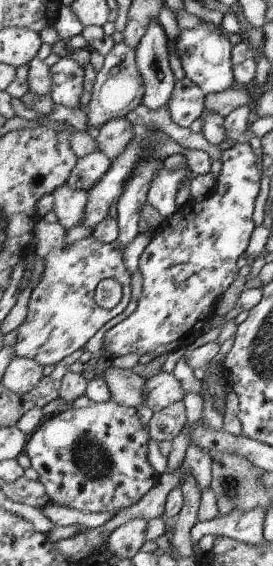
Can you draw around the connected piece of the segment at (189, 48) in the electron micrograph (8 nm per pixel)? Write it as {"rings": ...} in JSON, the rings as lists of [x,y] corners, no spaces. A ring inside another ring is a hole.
{"rings":[[[203,21],[197,28],[181,29],[173,44],[185,76],[206,94],[228,92],[236,87],[233,67],[234,44],[221,32],[219,25]]]}

